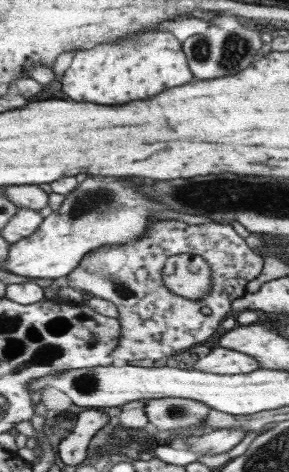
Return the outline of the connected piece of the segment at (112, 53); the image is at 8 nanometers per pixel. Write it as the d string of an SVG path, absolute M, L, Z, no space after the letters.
M144 32L144 36L126 36L112 44L100 44L76 52L70 68L62 76L62 92L76 102L126 104L130 100L150 98L166 88L182 86L195 76L186 64L180 40L170 32Z

